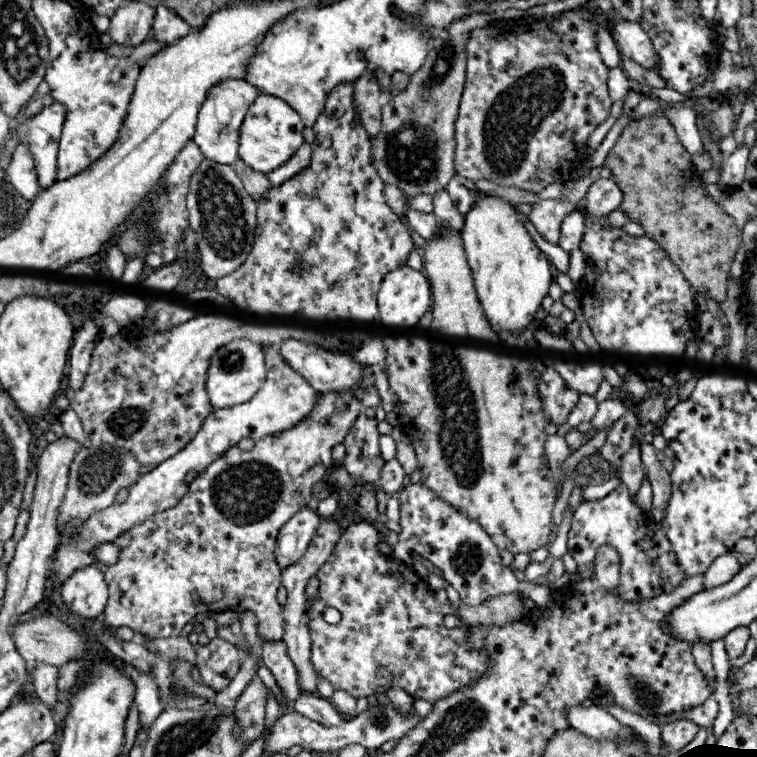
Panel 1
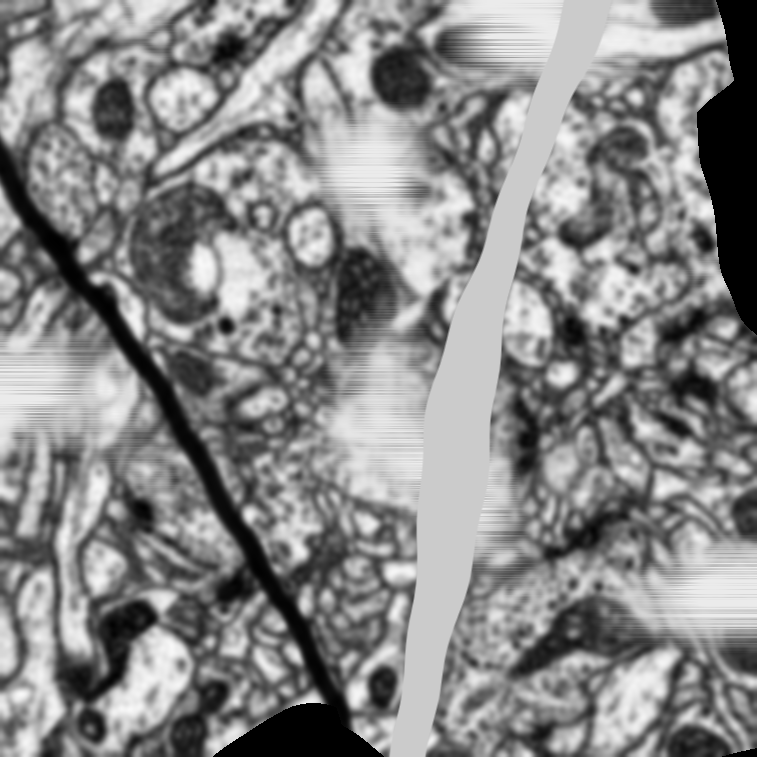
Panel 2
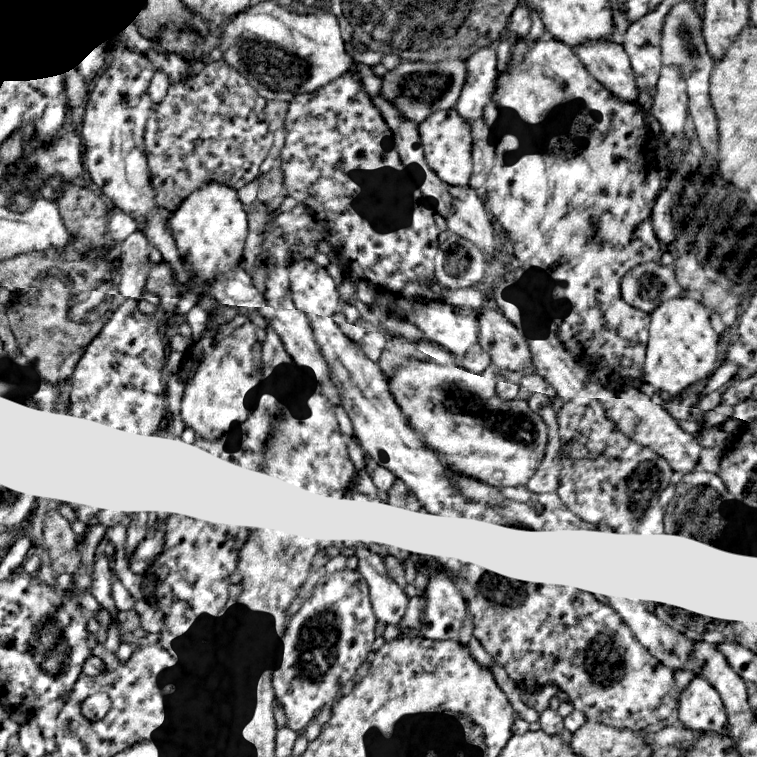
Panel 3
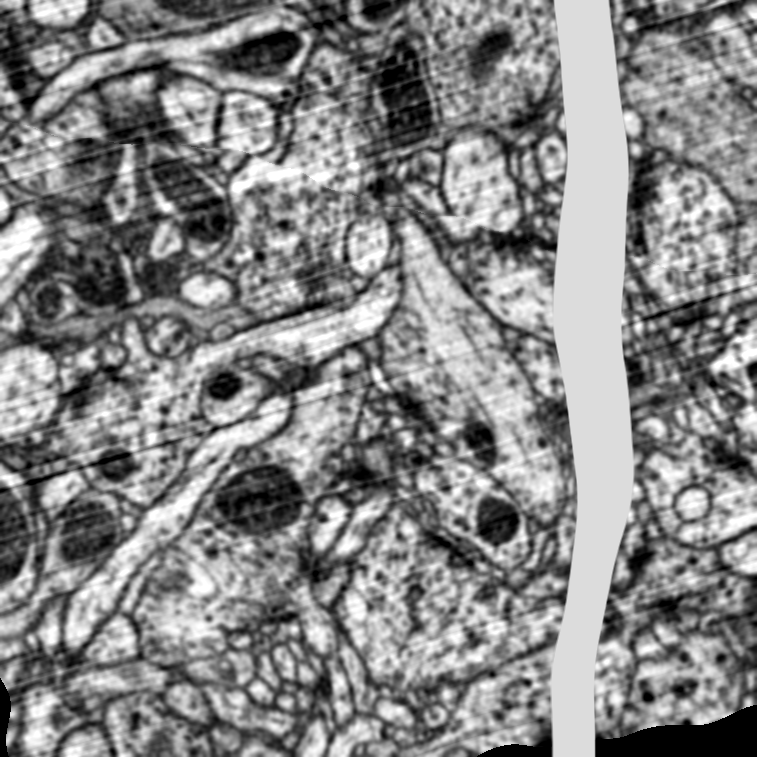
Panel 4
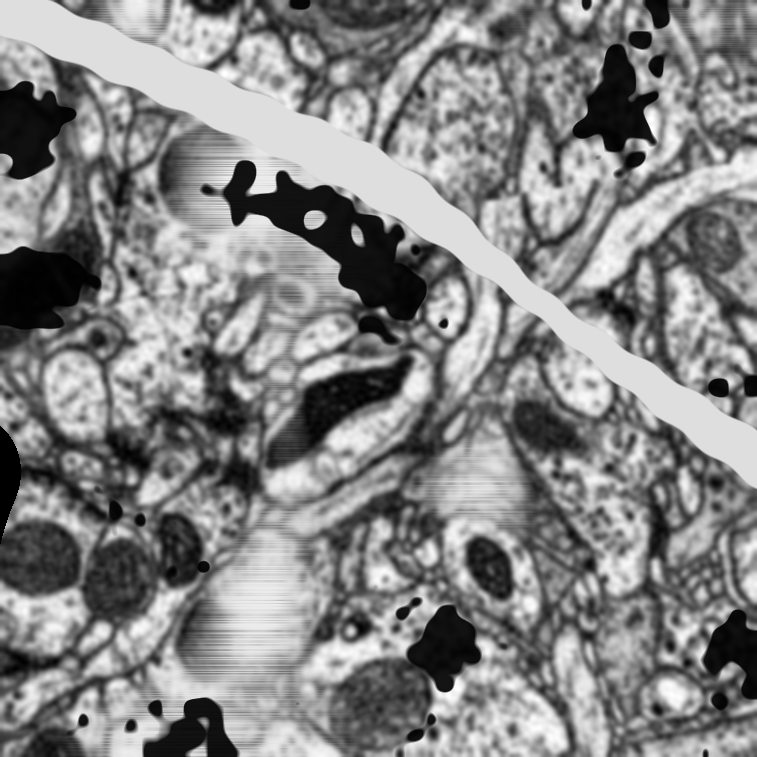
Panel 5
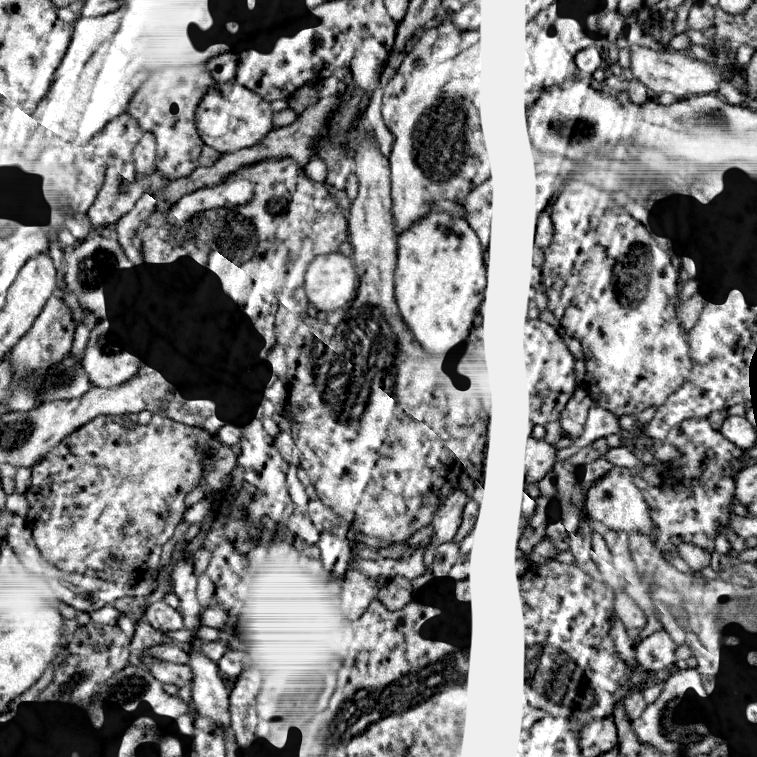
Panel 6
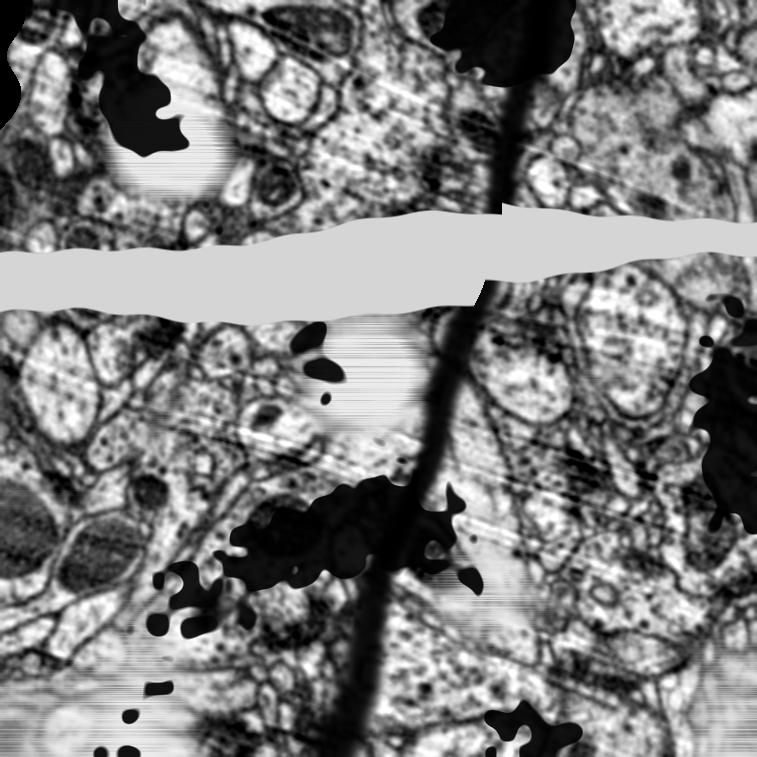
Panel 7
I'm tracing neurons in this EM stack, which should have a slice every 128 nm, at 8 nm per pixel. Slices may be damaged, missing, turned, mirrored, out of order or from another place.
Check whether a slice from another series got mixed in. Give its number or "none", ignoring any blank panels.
none

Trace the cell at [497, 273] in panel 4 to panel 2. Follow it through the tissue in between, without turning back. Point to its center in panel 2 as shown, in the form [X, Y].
[519, 317]

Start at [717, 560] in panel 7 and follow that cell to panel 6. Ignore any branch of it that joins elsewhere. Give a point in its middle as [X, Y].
[692, 514]

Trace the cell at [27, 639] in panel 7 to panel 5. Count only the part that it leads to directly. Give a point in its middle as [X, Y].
[97, 633]

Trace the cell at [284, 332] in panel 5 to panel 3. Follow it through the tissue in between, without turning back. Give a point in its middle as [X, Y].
[508, 349]

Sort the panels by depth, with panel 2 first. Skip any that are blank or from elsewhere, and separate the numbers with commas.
2, 6, 1, 4, 7, 3, 5

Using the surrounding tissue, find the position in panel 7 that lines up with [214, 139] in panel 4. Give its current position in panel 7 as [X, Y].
[265, 97]

